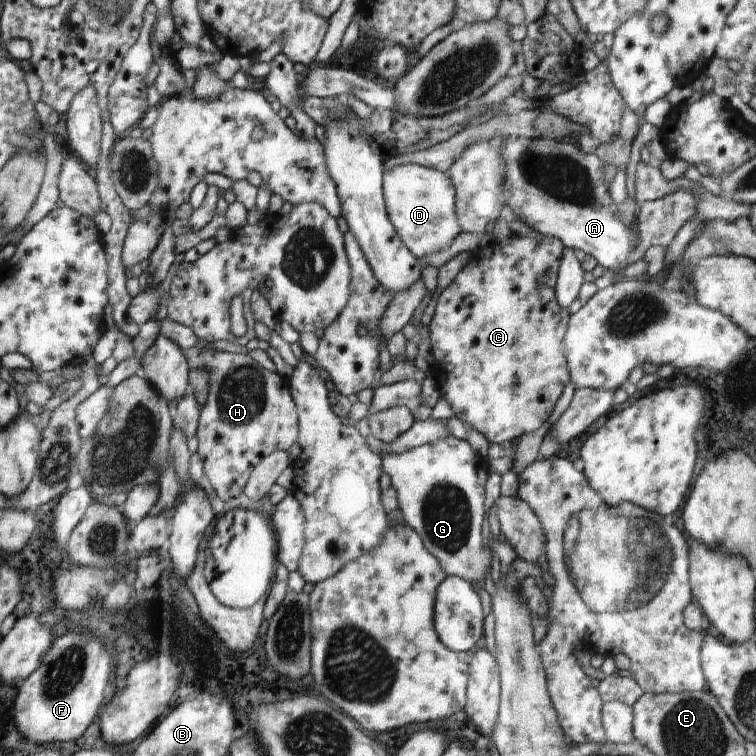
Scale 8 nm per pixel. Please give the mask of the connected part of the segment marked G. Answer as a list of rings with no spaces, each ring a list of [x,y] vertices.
[[[454,435],[428,444],[406,450],[400,454],[390,453],[387,444],[374,438],[366,437],[369,447],[382,456],[383,472],[390,478],[396,491],[400,512],[406,525],[411,526],[422,539],[426,550],[435,556],[446,575],[456,575],[470,582],[485,580],[490,573],[490,562],[493,551],[484,547],[482,522],[484,522],[484,484],[488,475],[488,459],[478,454],[466,439],[458,439]]]

